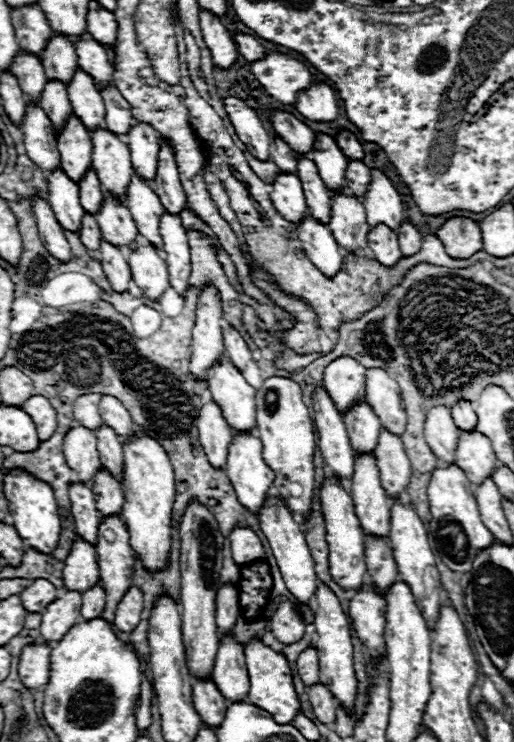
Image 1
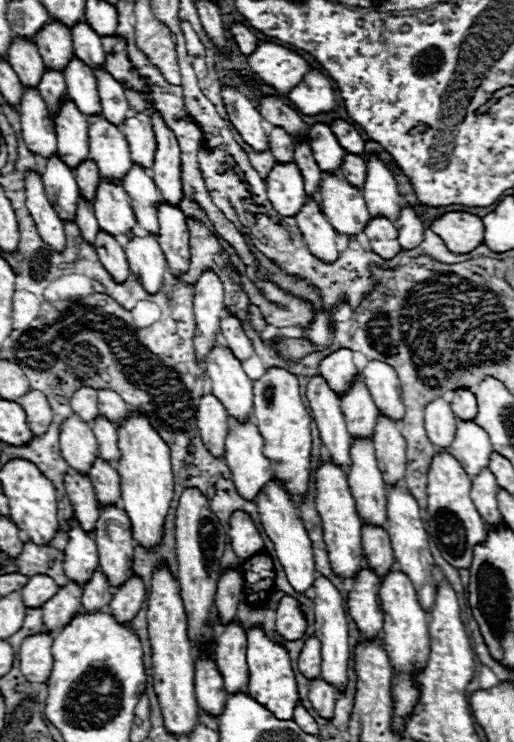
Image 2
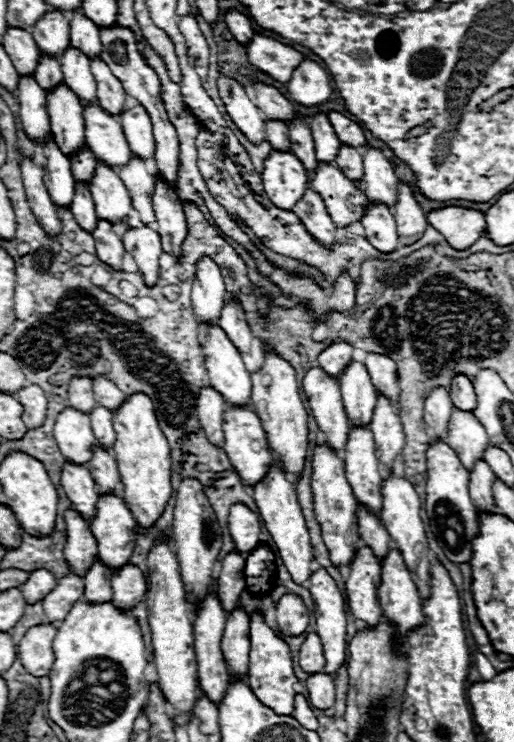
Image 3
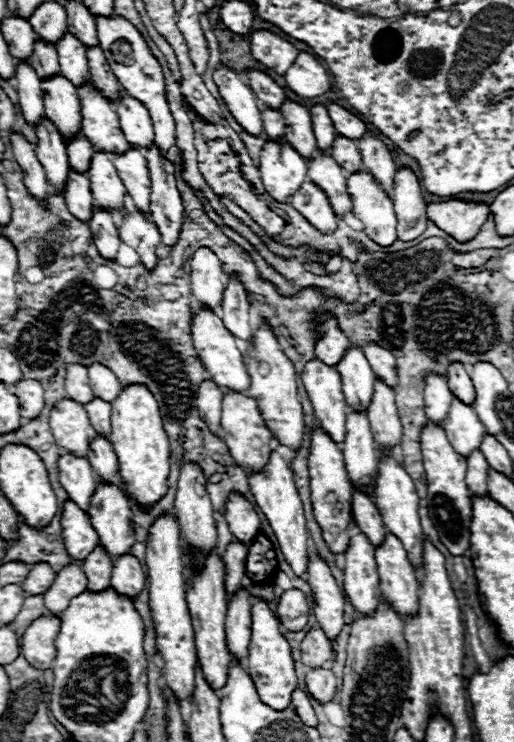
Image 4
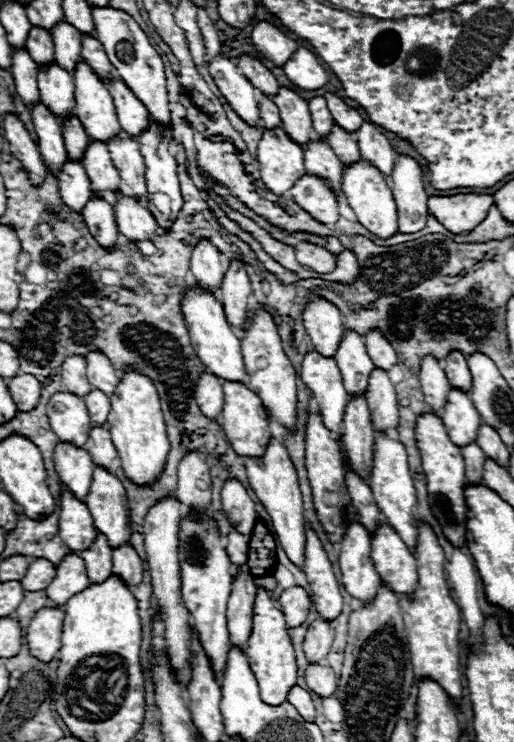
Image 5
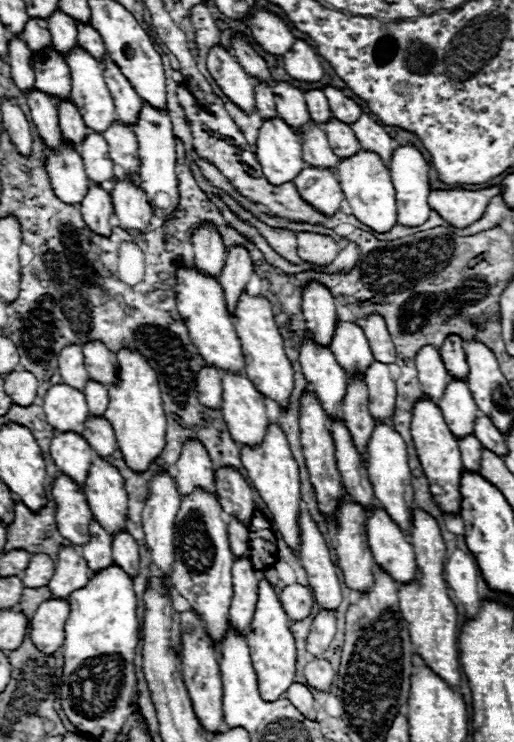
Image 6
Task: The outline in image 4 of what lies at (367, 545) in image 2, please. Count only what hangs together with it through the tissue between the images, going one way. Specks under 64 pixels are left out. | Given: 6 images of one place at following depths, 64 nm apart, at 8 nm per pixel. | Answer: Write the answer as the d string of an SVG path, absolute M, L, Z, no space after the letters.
M352 486L352 516L360 532L364 532L374 546L378 546L384 540L386 526L378 508L374 506L372 498L366 492L360 492L356 486Z

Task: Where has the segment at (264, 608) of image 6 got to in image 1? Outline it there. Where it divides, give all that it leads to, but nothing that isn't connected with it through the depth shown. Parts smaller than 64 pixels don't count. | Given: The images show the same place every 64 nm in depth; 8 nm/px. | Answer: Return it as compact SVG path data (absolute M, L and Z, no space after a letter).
M252 638L246 644L246 668L250 676L250 690L248 690L248 700L266 712L272 714L272 718L278 724L290 724L294 716L300 710L298 694L294 690L294 680L292 680L292 670L284 654L272 650L270 646L262 644L260 638Z

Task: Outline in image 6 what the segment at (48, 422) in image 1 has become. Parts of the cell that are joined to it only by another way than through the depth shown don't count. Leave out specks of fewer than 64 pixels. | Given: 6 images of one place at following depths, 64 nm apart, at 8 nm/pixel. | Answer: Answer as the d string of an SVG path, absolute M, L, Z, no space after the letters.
M14 370L4 376L4 388L14 404L28 406L36 398L36 378L26 370Z

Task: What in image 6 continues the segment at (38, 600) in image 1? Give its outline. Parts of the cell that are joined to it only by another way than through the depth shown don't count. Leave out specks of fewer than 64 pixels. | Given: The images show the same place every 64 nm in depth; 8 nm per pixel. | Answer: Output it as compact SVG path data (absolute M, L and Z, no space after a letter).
M32 554L28 568L24 570L22 582L28 588L36 588L36 586L46 586L48 580L54 574L54 560L46 554Z

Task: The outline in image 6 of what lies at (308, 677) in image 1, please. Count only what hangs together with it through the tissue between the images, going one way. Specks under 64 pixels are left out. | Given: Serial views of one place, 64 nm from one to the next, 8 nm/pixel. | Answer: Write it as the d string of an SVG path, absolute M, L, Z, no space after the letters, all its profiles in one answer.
M326 608L320 610L310 626L310 634L308 634L308 652L312 652L316 658L320 658L326 648L330 646L332 638L336 634L336 612L328 612Z

